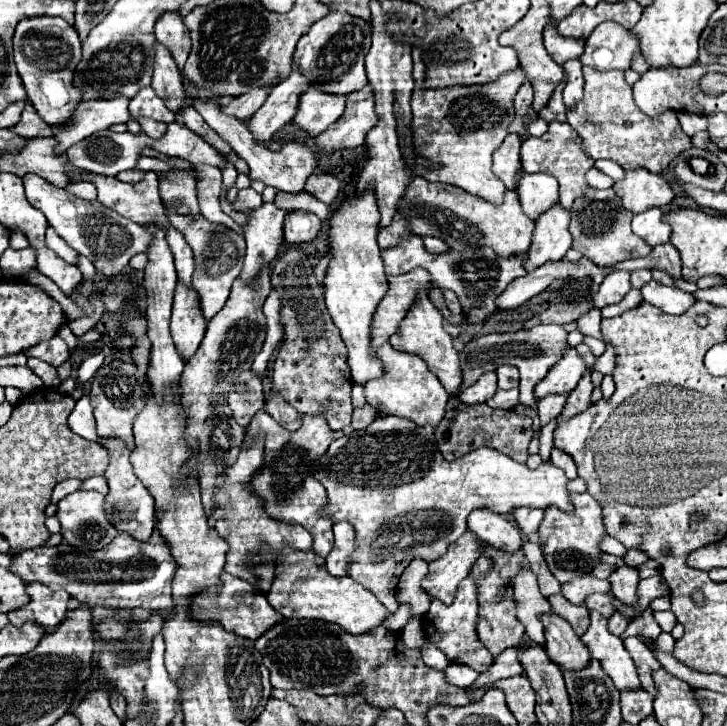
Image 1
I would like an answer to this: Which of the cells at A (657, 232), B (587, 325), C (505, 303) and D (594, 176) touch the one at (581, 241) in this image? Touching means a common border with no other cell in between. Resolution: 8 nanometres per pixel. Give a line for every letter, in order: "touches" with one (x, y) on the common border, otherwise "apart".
A: touches (637, 234)
B: apart
C: touches (589, 259)
D: touches (600, 188)

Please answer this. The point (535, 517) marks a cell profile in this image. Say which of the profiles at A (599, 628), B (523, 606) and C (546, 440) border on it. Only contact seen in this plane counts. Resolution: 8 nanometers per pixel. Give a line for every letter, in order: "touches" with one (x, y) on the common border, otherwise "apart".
A: apart
B: apart
C: apart

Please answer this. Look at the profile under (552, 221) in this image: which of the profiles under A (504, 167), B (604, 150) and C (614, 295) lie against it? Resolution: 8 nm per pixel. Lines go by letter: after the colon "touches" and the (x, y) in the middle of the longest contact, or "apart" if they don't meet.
A: apart
B: apart
C: apart

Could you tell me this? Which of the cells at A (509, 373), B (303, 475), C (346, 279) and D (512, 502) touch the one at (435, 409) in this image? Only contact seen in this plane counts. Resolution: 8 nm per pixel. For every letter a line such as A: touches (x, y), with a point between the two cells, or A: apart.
A: apart
B: apart
C: touches (383, 368)
D: touches (407, 420)

